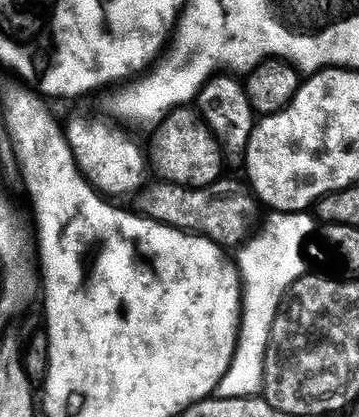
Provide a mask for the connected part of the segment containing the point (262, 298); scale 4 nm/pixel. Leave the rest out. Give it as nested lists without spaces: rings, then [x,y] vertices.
[[[312,213],[268,215],[263,225],[235,254],[235,265],[241,276],[241,329],[237,332],[237,347],[227,372],[216,379],[216,397],[256,398],[265,389],[265,353],[271,340],[271,328],[285,293],[307,273],[301,249],[315,234]]]

